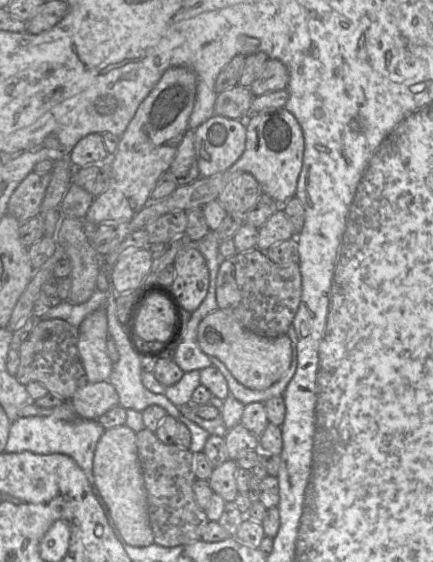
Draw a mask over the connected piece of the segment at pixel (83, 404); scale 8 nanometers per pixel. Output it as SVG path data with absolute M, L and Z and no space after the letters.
M109 381L88 382L74 393L70 403L78 417L97 420L111 408L119 405L119 396Z

